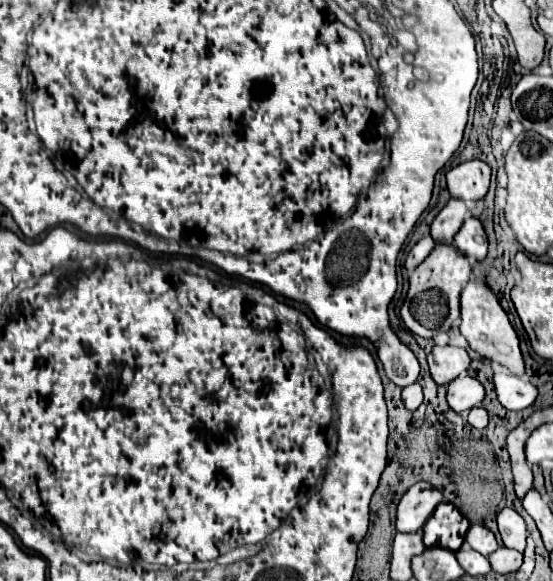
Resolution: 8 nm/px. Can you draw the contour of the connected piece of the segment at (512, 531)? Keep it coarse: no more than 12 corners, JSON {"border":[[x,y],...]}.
{"border":[[513,508],[497,516],[499,534],[507,548],[523,552],[525,520]]}

